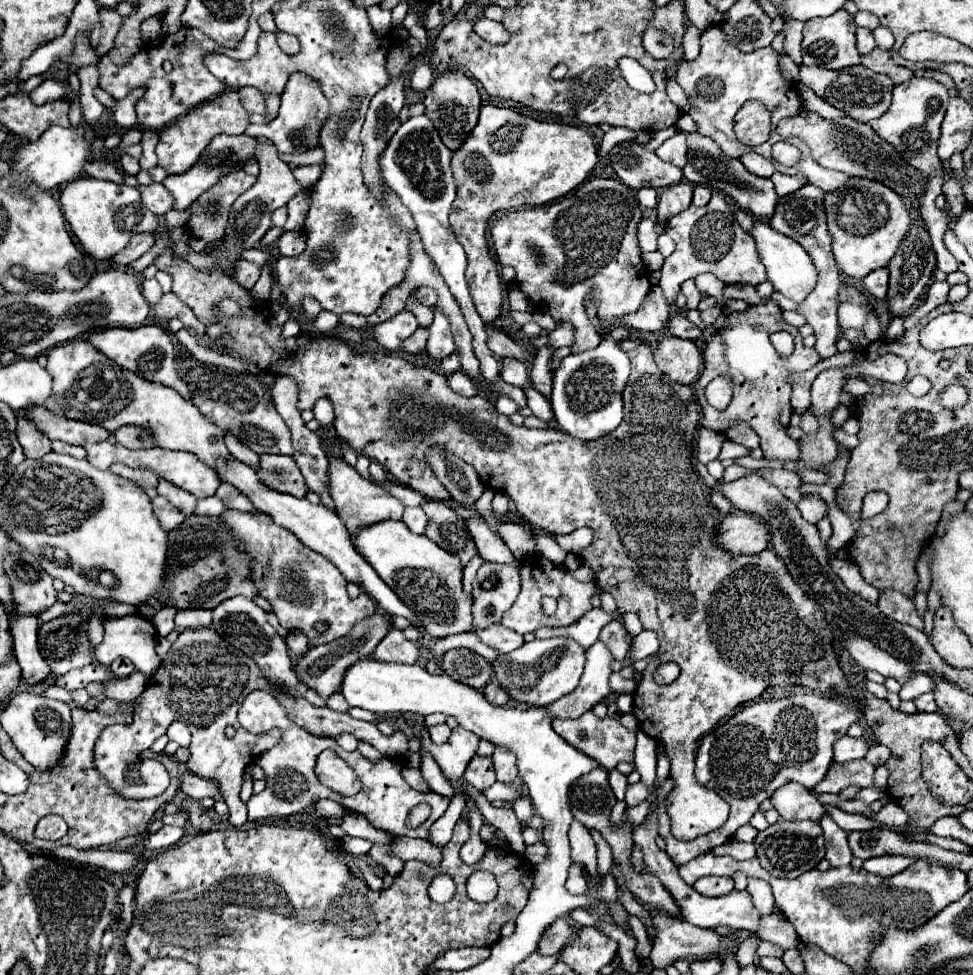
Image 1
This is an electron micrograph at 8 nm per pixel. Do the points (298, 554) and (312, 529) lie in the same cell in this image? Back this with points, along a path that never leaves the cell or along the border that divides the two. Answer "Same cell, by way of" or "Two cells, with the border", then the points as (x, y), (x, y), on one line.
Two cells, with the border (273, 519), (274, 523), (277, 523), (280, 527), (285, 527), (290, 533), (296, 535), (306, 547), (320, 553), (320, 555), (326, 556), (337, 567)

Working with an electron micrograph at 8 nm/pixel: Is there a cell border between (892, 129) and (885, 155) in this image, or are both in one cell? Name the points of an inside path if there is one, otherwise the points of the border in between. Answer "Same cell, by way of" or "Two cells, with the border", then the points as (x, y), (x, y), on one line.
Two cells, with the border (869, 123), (872, 129), (884, 141), (894, 146), (894, 149), (912, 167), (915, 167), (915, 170), (920, 171), (921, 178), (926, 181)

